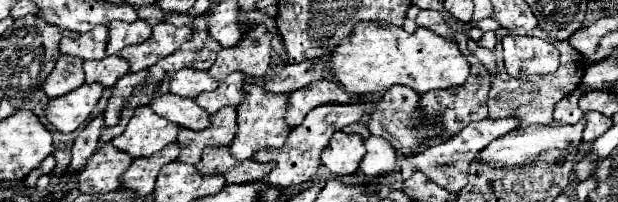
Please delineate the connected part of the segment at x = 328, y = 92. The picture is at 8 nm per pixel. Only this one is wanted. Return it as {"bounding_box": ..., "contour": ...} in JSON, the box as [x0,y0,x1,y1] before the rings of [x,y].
{"bounding_box":[288,80,350,126],"contour":[[[318,80],[316,84],[310,84],[308,88],[300,88],[296,92],[290,94],[290,100],[288,100],[288,122],[294,126],[298,126],[304,116],[320,106],[320,104],[330,104],[330,102],[336,102],[336,104],[348,104],[350,102],[350,96],[344,88],[340,88],[336,82],[332,80]]]}

